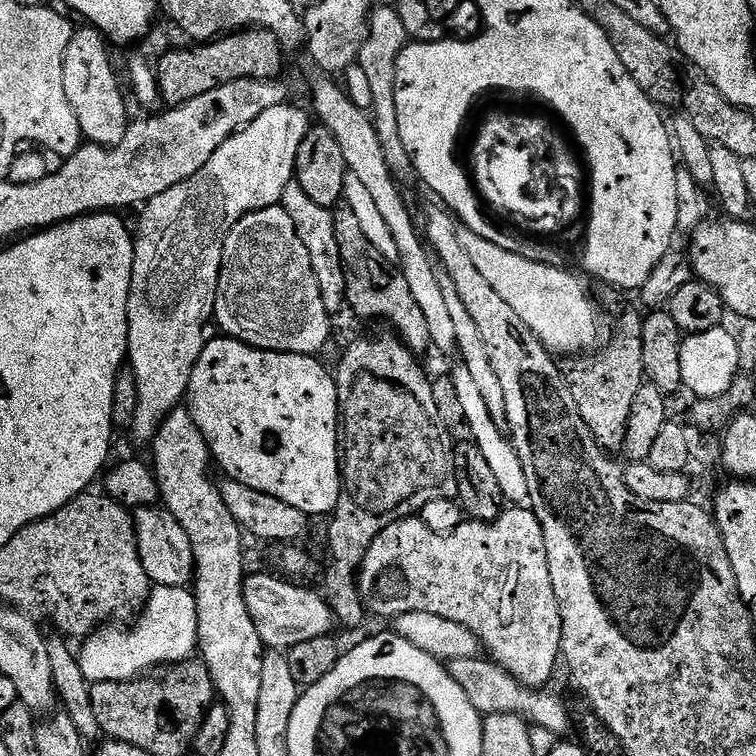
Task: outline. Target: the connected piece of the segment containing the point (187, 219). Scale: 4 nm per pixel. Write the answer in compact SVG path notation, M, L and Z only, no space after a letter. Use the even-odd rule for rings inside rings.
M287 103L266 110L254 118L254 122L222 142L214 158L210 158L198 174L186 182L178 182L178 186L170 186L170 190L143 205L140 229L134 232L134 270L128 295L127 363L138 382L138 410L130 435L136 440L152 441L168 413L185 403L194 366L206 343L204 327L208 320L210 324L216 311L222 250L230 230L246 214L277 207L282 190L293 183L298 150L308 136L310 121L307 111L304 113L302 109L292 107Z

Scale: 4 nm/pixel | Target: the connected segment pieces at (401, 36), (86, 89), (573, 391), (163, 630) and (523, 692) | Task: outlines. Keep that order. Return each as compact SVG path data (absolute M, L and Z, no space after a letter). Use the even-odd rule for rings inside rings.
M381 6L373 11L368 21L368 36L360 46L358 63L367 81L370 82L373 106L370 109L372 125L378 130L378 142L382 142L382 154L386 154L386 162L394 174L412 172L412 159L406 154L406 146L402 146L402 134L398 130L398 110L394 106L394 70L398 66L398 54L402 54L410 37L406 26L402 26L402 18L395 7Z
M77 27L73 31L70 46L66 46L66 58L62 58L62 86L66 86L66 99L74 110L74 118L78 118L81 137L90 144L114 148L126 134L130 115L128 116L128 108L124 105L120 80L112 69L109 45L95 28L83 27Z
M628 308L620 316L620 333L609 342L605 352L580 354L565 359L568 361L562 364L564 381L568 383L570 394L578 406L578 414L582 414L582 422L586 422L590 434L609 454L623 449L626 426L630 422L630 406L634 406L634 397L646 382L642 362L643 325L644 316Z
M153 587L138 619L129 632L116 628L120 626L105 626L83 641L84 649L79 649L78 659L89 684L134 680L157 666L193 659L192 651L197 651L200 643L198 610L196 597L188 588Z
M458 658L447 665L447 670L456 679L458 686L466 690L466 698L470 698L474 710L478 710L485 717L494 714L523 716L529 725L545 727L557 734L563 734L568 728L568 708L558 697L551 696L548 690L526 687L506 670L499 668L491 658Z

